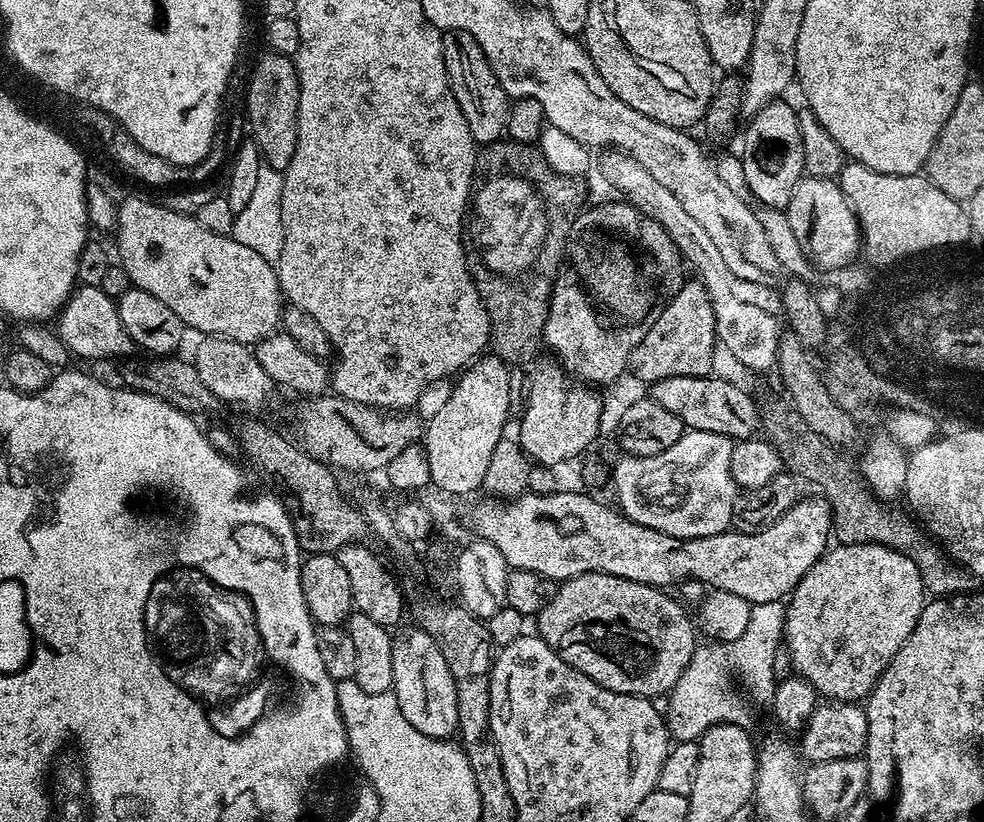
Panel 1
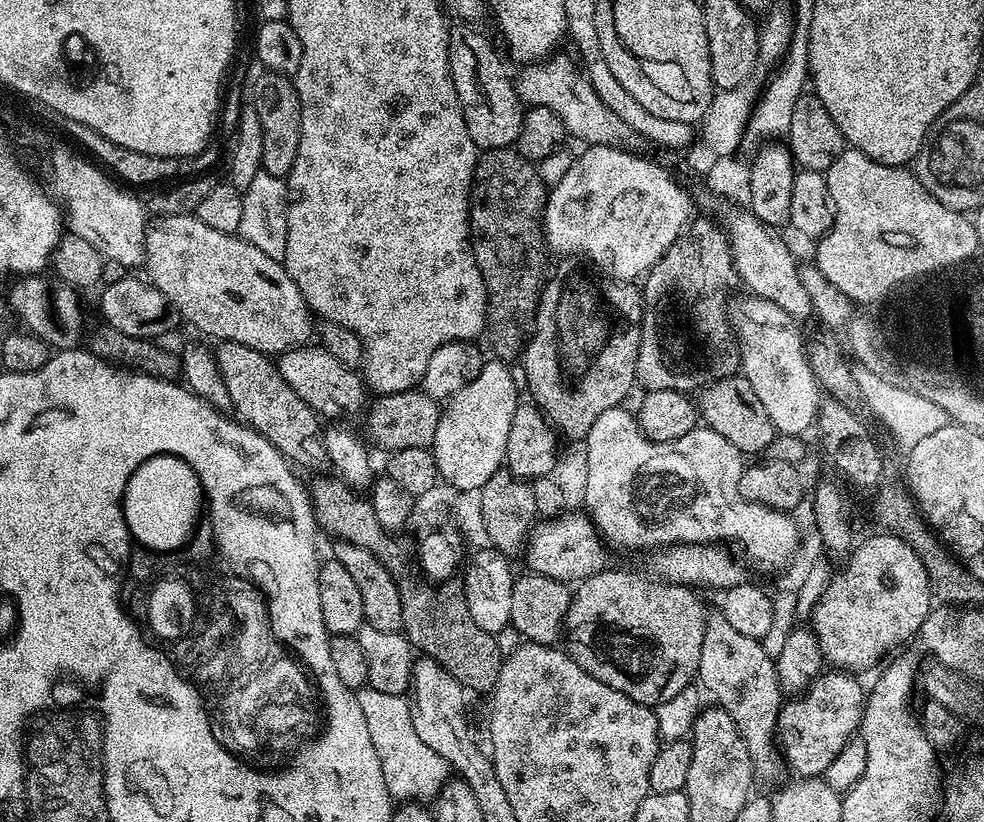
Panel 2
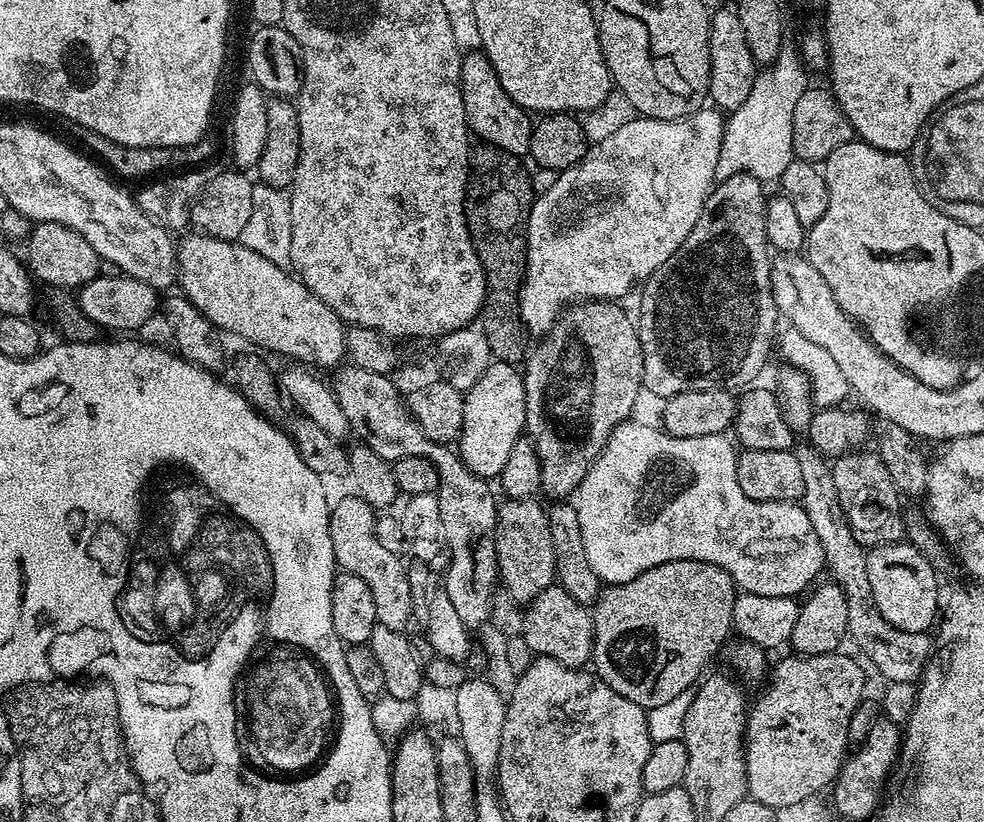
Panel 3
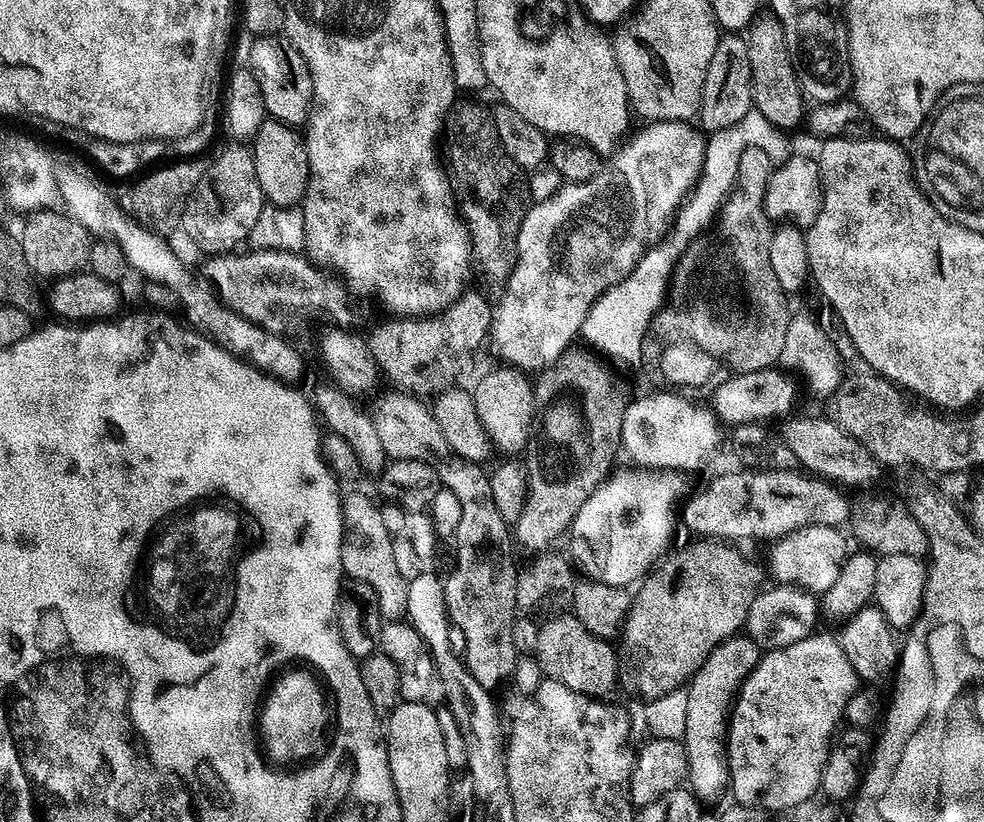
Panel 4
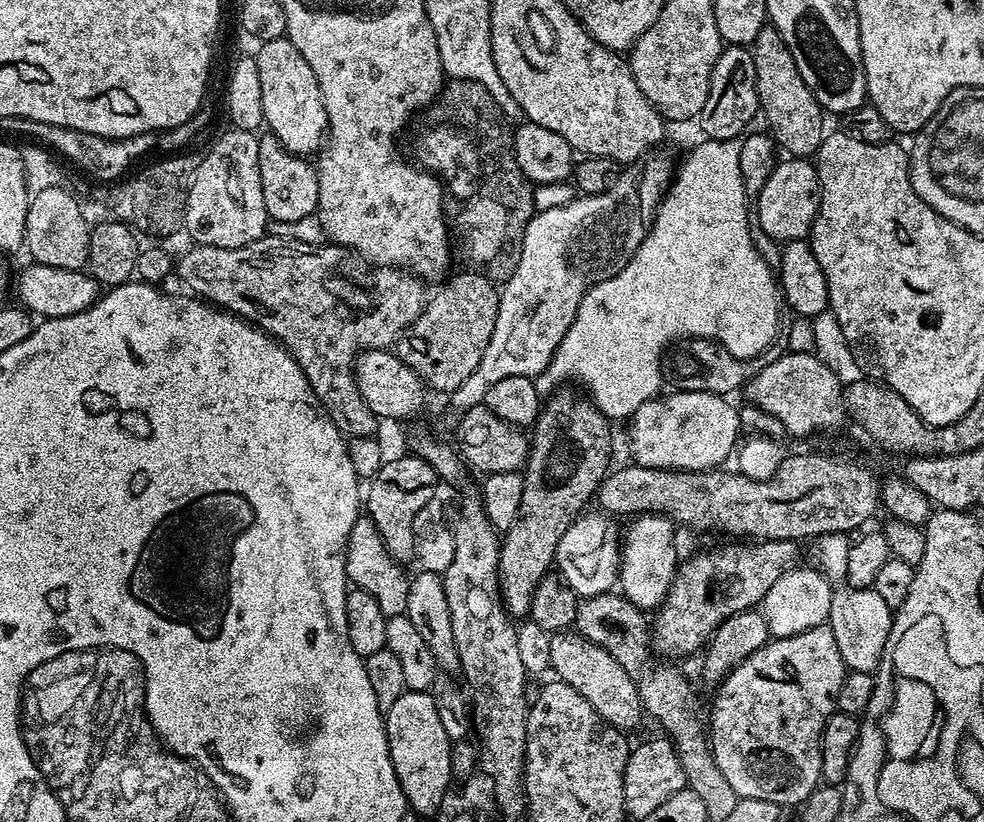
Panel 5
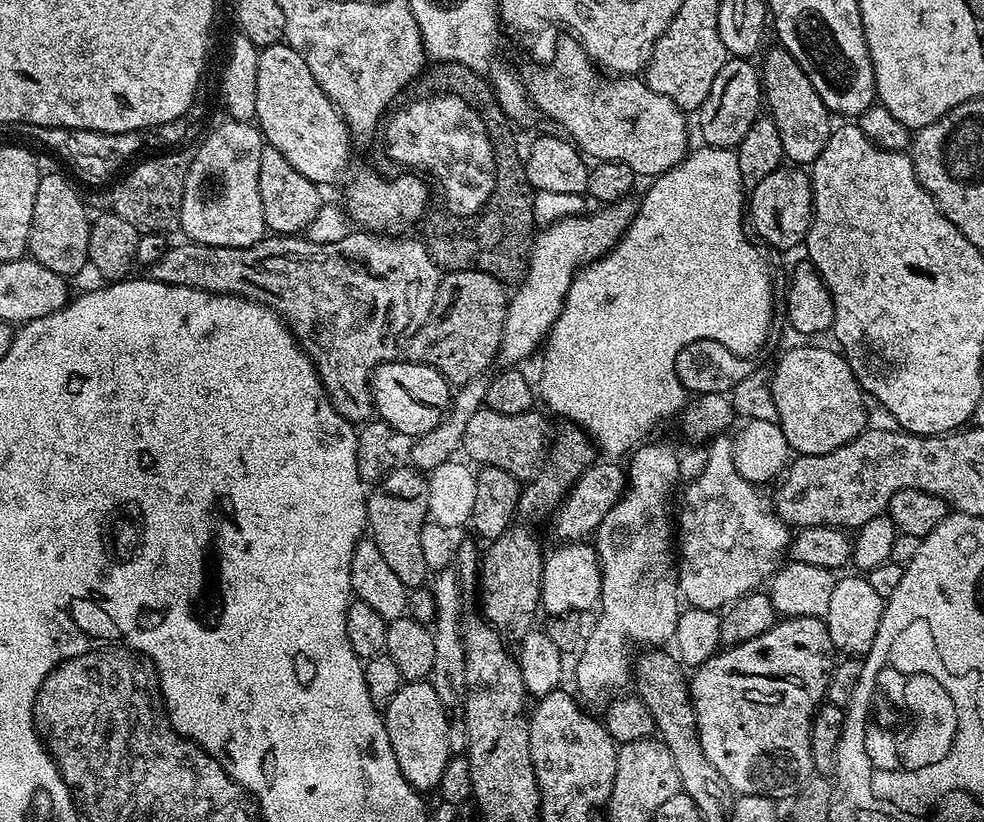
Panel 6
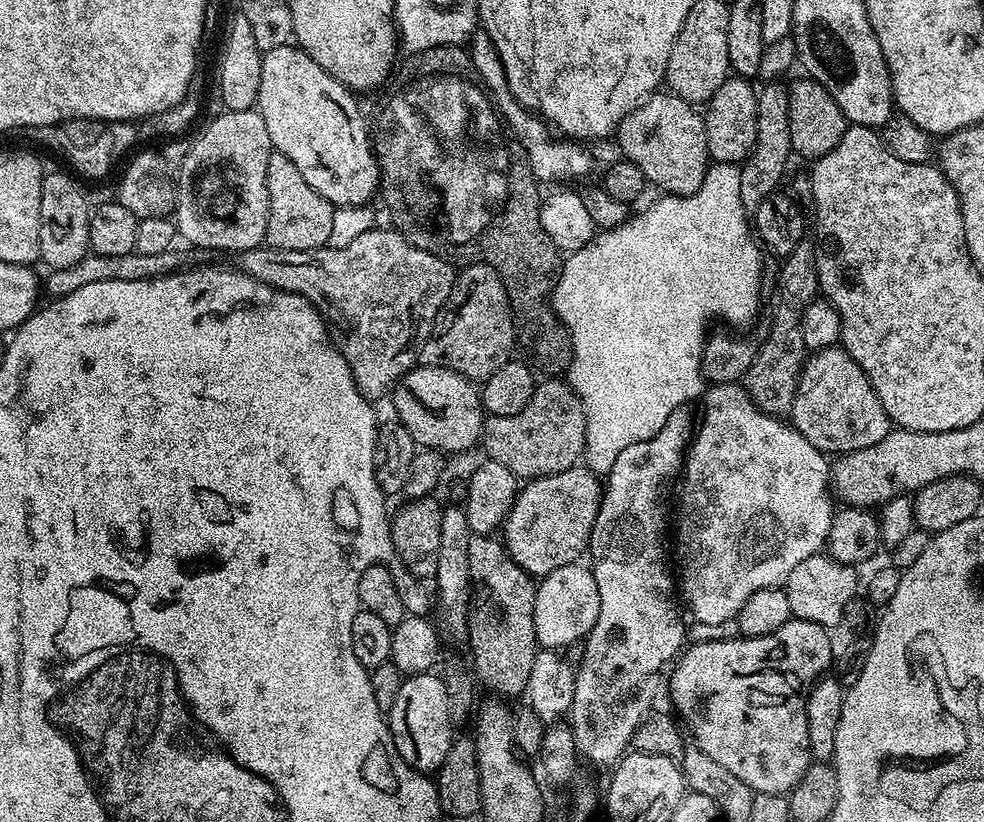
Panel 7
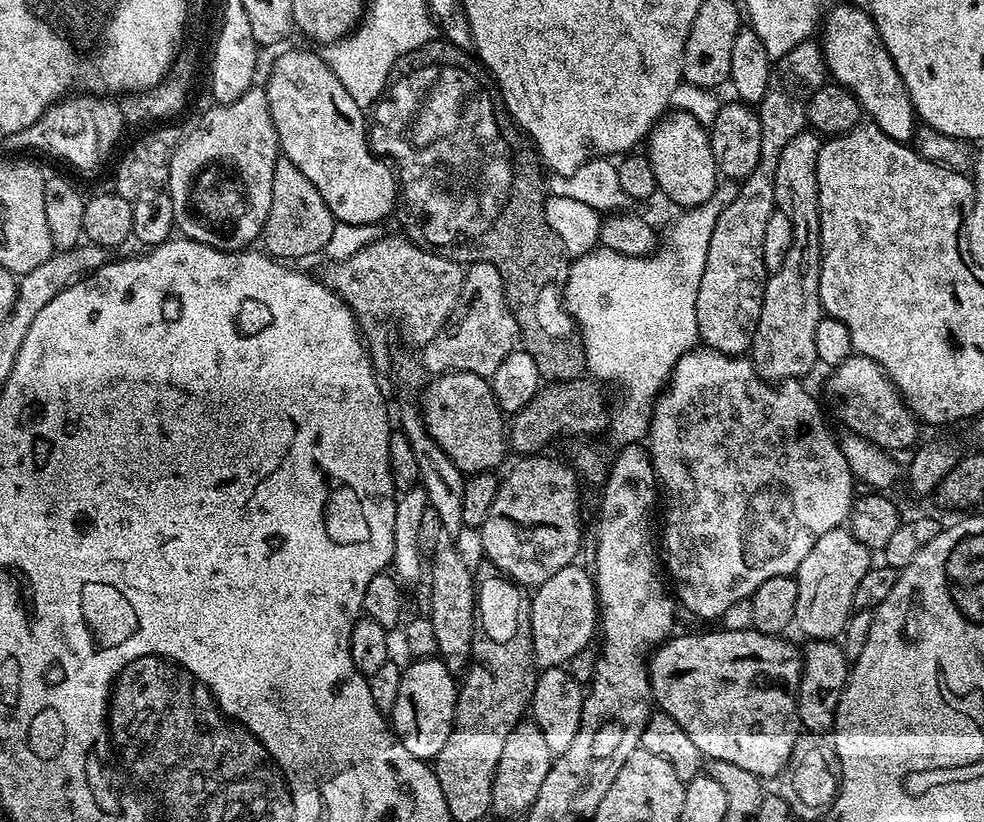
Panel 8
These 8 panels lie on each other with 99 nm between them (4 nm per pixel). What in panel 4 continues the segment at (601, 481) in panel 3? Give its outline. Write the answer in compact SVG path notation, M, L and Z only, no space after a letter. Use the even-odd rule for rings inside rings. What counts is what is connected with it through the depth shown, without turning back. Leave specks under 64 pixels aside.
M617 467L607 480L603 480L596 487L594 494L590 494L586 502L582 502L582 510L578 510L570 529L570 537L572 536L570 556L577 565L580 563L584 567L583 575L619 588L635 585L669 551L668 543L672 540L672 531L676 528L676 522L678 526L680 495L684 492L685 477L679 471L629 467ZM808 524L779 537L768 552L768 568L777 585L802 588L806 592L822 594L834 584L844 565L844 536L839 527L831 524Z

